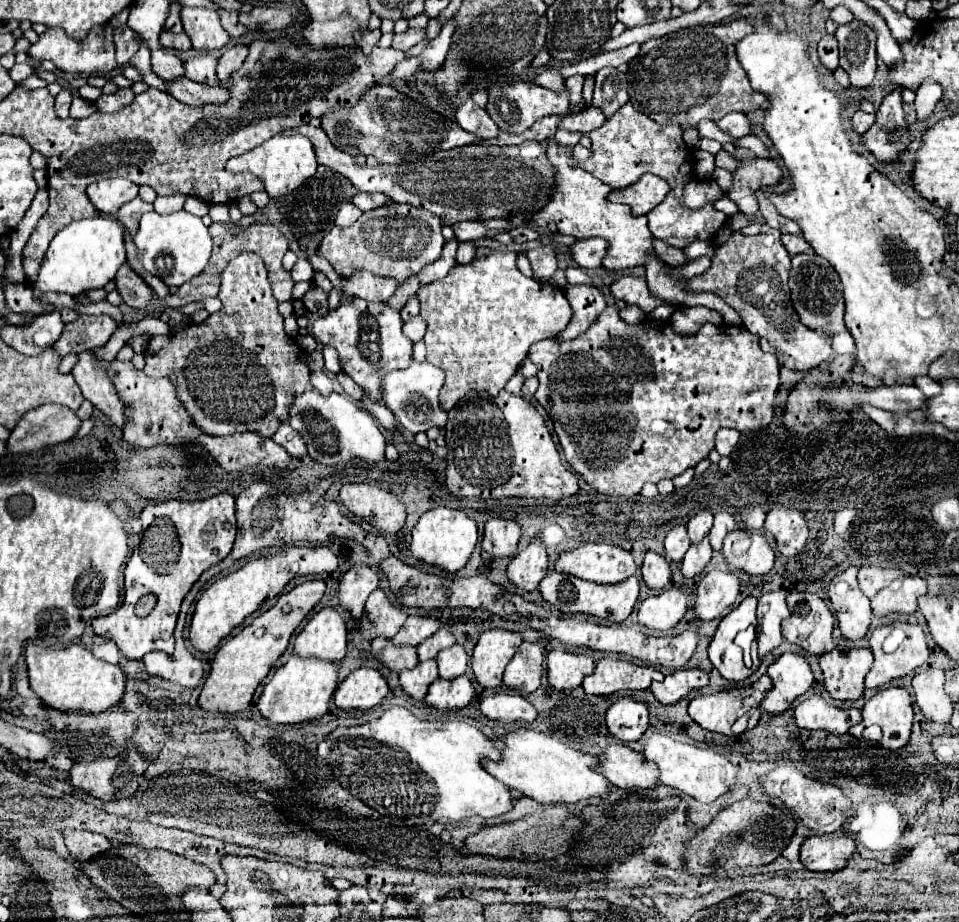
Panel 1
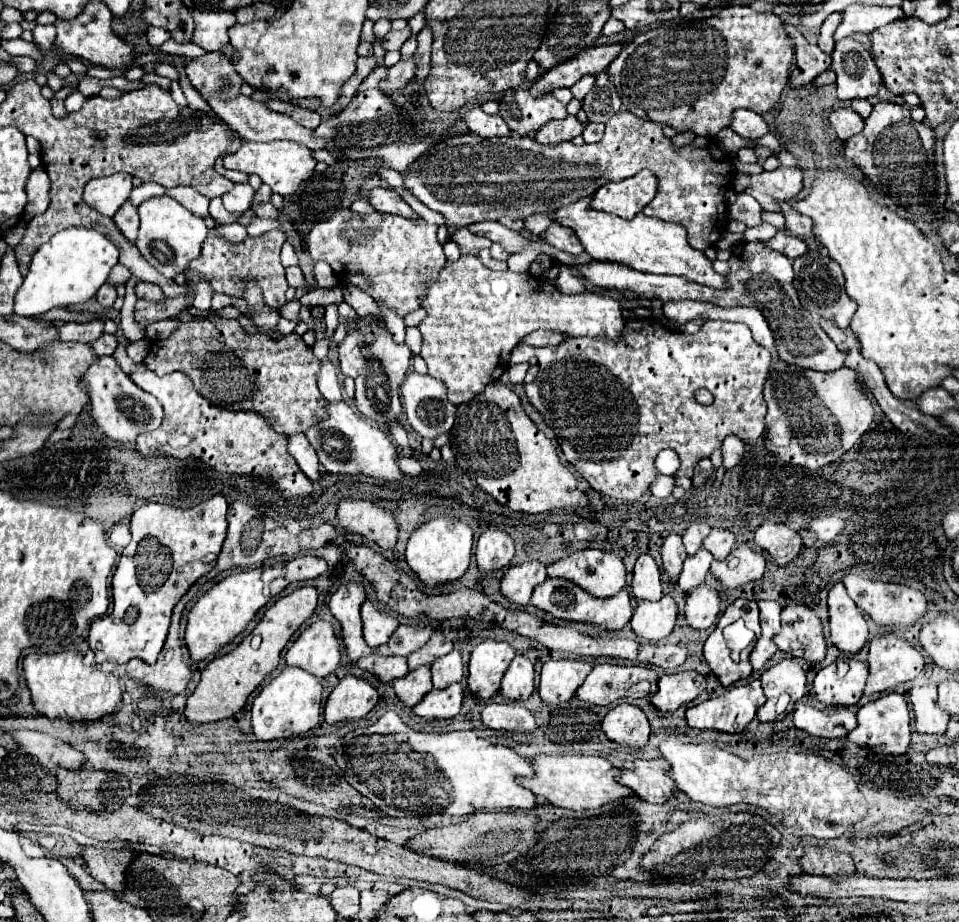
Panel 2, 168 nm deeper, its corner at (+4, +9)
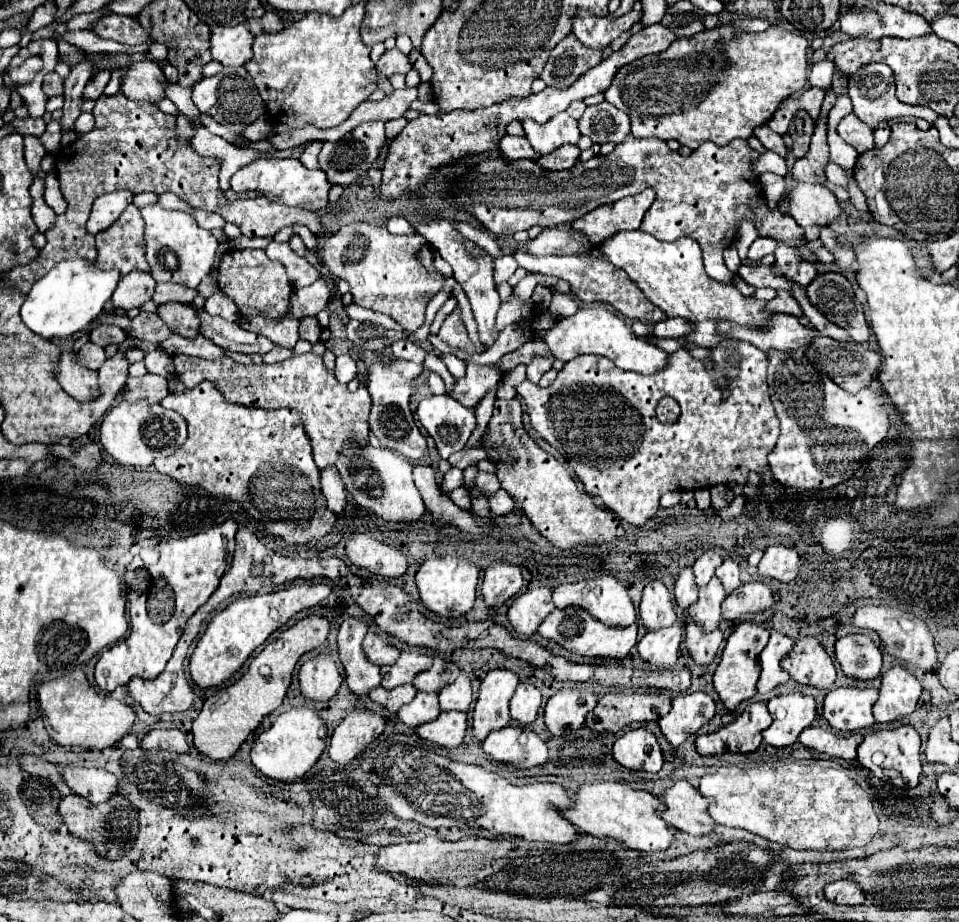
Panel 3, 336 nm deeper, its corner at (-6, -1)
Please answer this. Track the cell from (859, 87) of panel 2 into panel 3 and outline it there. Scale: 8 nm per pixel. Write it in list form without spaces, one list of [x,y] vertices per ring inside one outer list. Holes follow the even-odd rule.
[[[866,63],[866,65],[862,65],[860,71],[850,75],[848,97],[852,99],[854,115],[858,119],[862,119],[866,125],[870,125],[872,129],[880,121],[898,119],[898,117],[906,117],[906,115],[912,115],[912,117],[918,117],[918,119],[926,119],[928,123],[934,123],[934,119],[936,119],[936,113],[930,111],[928,107],[914,107],[914,105],[900,103],[896,99],[896,95],[894,95],[894,75],[890,73],[890,69],[886,65],[880,65],[880,63]]]

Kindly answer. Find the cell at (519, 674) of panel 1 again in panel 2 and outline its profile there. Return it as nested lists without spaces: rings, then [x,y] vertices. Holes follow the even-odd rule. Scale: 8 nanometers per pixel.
[[[518,653],[502,677],[500,693],[510,699],[528,699],[534,691],[534,665],[524,653]]]

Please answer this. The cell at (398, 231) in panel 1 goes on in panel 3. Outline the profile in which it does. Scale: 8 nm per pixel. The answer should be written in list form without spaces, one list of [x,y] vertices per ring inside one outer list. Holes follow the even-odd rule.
[[[356,221],[350,225],[340,227],[336,233],[326,237],[324,247],[320,249],[320,261],[330,269],[330,273],[338,279],[348,281],[350,293],[354,297],[354,303],[378,313],[384,313],[392,317],[402,329],[416,331],[426,323],[426,305],[428,301],[444,287],[446,279],[440,271],[434,267],[434,249],[422,235],[392,235],[386,231],[386,227],[376,223],[364,223]]]

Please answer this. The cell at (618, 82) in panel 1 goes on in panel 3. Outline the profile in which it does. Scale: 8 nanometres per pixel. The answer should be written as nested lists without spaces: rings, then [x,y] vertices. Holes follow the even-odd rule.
[[[602,101],[600,105],[586,107],[578,127],[580,133],[588,135],[594,143],[620,143],[630,133],[630,117],[612,103]]]

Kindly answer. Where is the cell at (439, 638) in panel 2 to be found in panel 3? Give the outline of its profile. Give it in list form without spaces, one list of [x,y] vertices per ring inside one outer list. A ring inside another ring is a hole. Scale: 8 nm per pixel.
[[[434,657],[434,665],[422,673],[418,673],[412,681],[412,685],[418,691],[440,691],[448,683],[454,683],[460,669],[456,663],[446,661],[442,657]]]

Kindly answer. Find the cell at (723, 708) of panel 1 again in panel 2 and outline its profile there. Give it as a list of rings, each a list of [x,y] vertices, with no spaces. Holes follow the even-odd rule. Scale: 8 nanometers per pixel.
[[[760,679],[734,687],[726,695],[686,709],[686,721],[692,729],[710,729],[722,733],[740,733],[756,717],[756,709],[766,703]]]

